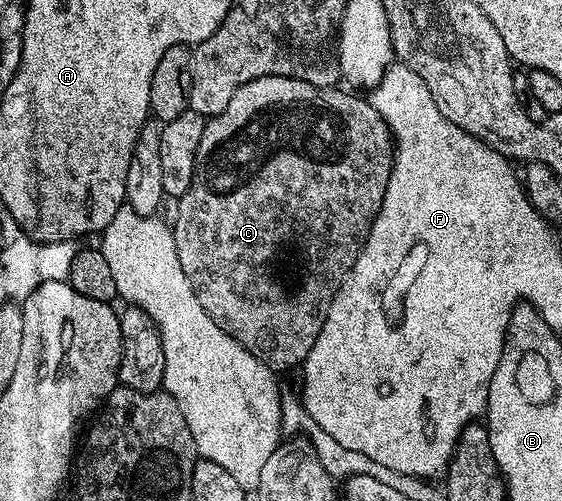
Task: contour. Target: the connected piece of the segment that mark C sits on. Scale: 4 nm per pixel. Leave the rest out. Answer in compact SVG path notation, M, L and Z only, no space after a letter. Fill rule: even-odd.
M256 77L256 81L248 81L232 93L232 101L228 101L224 113L207 118L204 137L200 137L200 149L196 149L196 169L192 173L192 185L188 185L188 193L184 193L176 201L178 216L172 219L172 230L176 241L176 257L180 257L180 269L184 269L184 277L188 277L188 285L192 285L192 293L196 293L196 301L204 305L204 313L228 333L252 357L264 361L276 373L283 373L289 367L297 368L308 357L312 345L316 345L316 337L326 320L326 314L334 294L340 289L346 274L352 269L356 257L366 244L368 233L374 224L374 218L380 213L380 205L384 201L384 193L388 189L390 171L394 168L394 144L390 134L390 126L383 121L380 113L370 104L369 98L351 93L349 90L333 87L317 87L308 85L308 81L300 81L296 77ZM285 247L291 247L302 254L306 262L306 272L302 275L302 292L298 299L286 299L286 291L274 272L270 262Z

